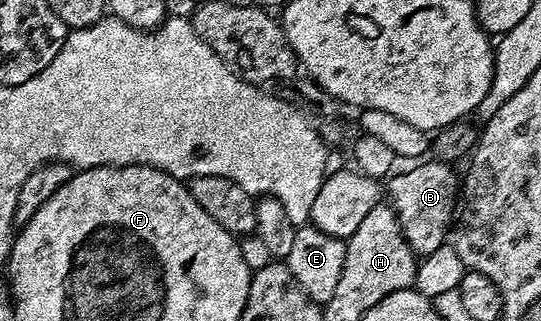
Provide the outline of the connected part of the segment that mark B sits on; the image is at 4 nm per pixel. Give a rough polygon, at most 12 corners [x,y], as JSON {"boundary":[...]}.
{"boundary":[[441,159],[387,182],[408,245],[424,257],[444,246],[459,177]]}

